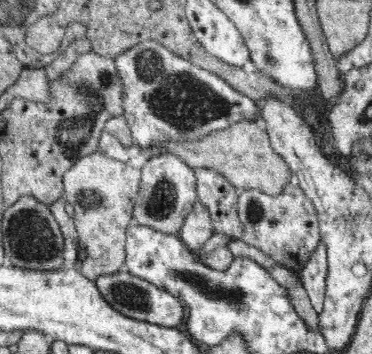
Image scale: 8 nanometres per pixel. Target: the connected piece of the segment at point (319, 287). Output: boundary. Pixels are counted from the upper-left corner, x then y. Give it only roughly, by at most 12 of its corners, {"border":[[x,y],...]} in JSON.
{"border":[[323,241],[299,276],[311,305],[323,310],[327,251]]}

